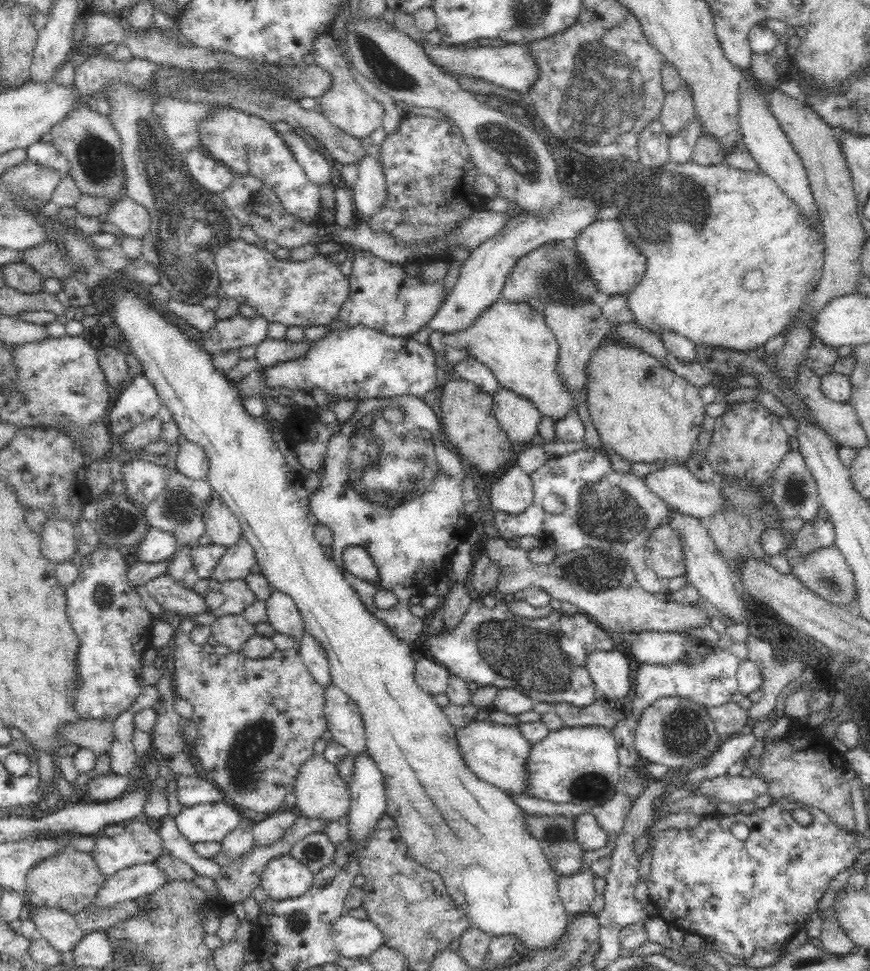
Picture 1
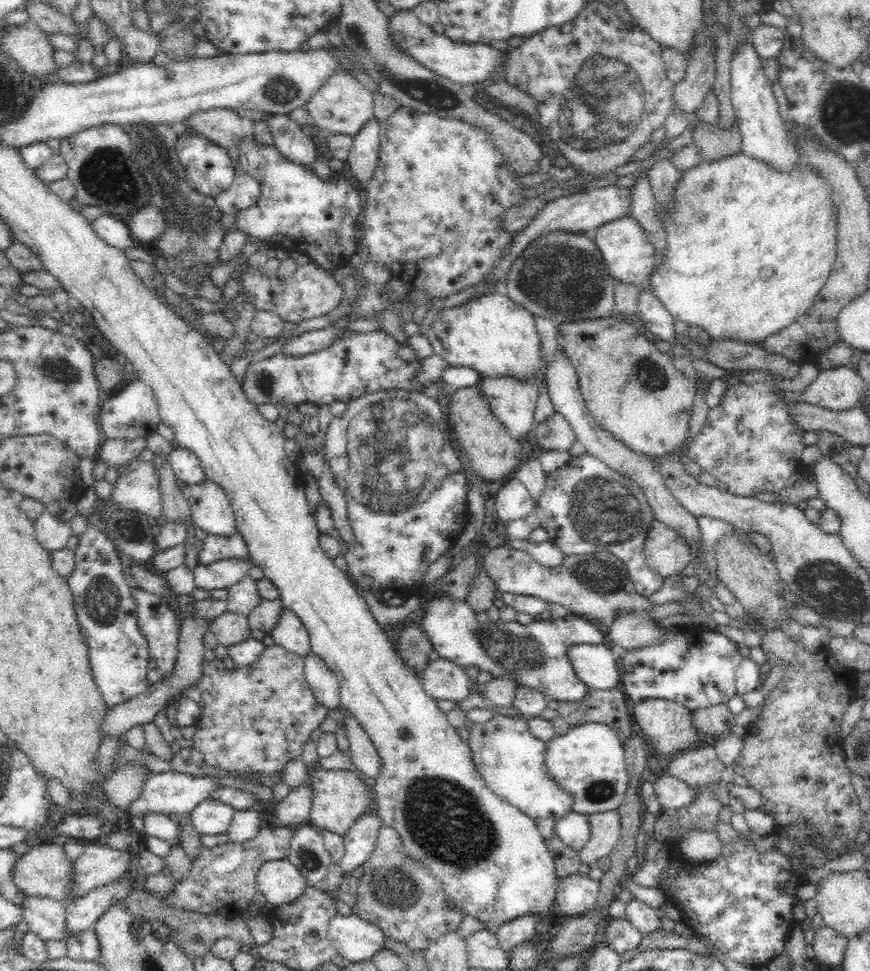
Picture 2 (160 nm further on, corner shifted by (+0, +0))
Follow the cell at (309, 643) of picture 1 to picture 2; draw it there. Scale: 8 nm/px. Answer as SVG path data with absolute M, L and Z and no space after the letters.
M314 653L304 658L305 679L312 689L319 705L329 711L335 710L340 705L340 687L335 674L328 668L324 659Z

